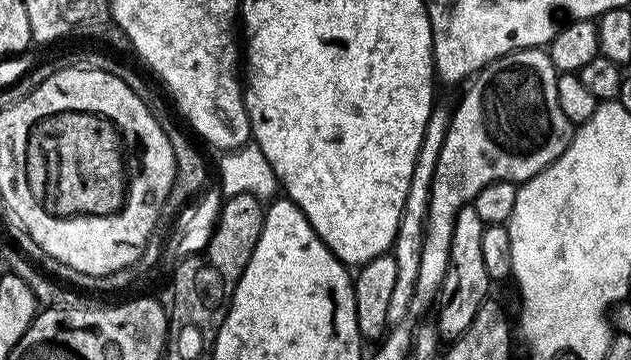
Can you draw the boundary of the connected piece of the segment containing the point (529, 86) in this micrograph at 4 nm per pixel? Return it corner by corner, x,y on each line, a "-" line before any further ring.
544,49
512,50
488,62
465,88
457,111
452,111
449,131
435,164
410,319
421,318
434,309
451,260
451,232
455,232
458,212
470,205
487,184
526,182
569,147
571,123
559,108
555,71

